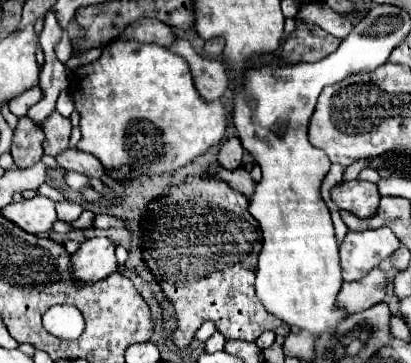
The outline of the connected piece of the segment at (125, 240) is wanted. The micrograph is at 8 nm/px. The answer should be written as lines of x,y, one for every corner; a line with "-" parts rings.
111,228
111,230
85,230
87,236
111,236
117,240
117,244
129,249
132,243
132,236
127,229

